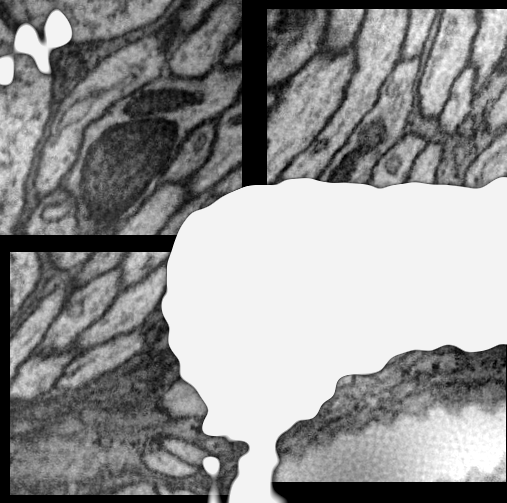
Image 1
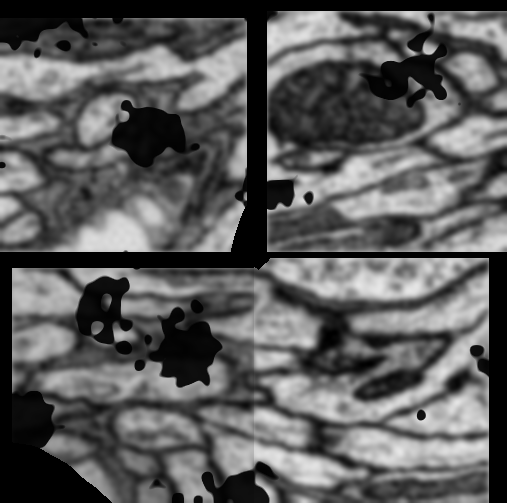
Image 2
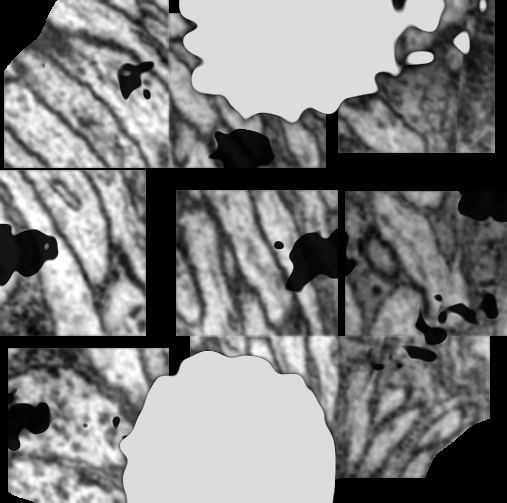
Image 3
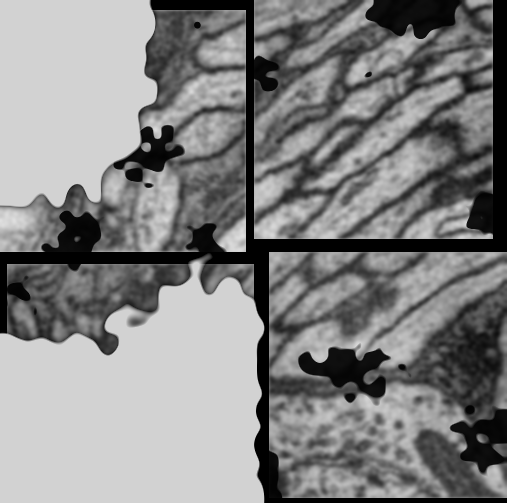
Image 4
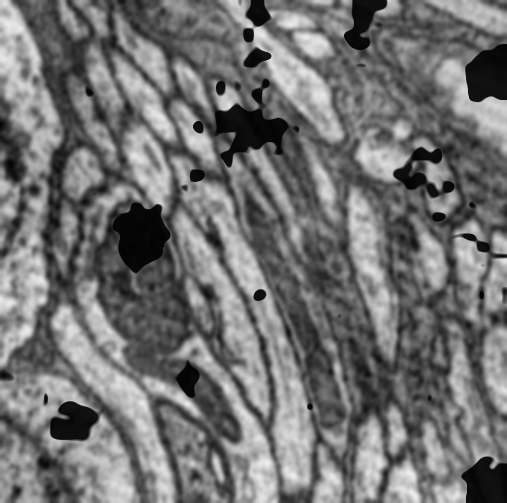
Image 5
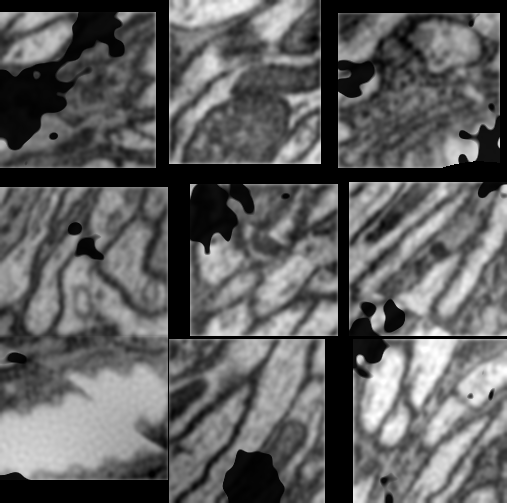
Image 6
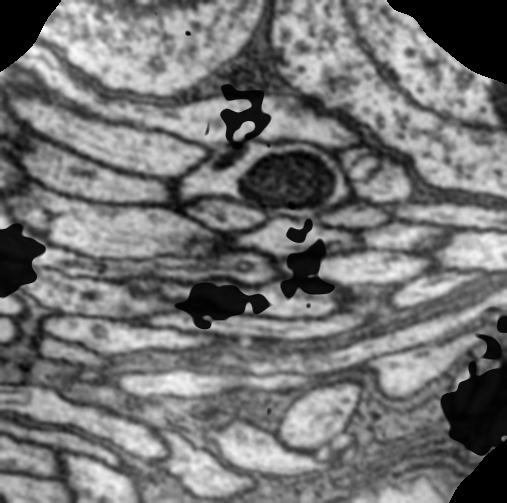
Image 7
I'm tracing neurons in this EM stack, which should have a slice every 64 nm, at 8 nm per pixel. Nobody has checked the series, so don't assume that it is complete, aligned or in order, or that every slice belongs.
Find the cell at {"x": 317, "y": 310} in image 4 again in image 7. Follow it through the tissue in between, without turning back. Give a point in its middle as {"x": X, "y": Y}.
{"x": 360, "y": 215}

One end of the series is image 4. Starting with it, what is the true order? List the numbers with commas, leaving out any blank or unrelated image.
4, 3, 7, 1, 6, 5, 2

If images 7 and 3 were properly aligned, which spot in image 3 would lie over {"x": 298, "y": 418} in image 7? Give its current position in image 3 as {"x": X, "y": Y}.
{"x": 402, "y": 300}

